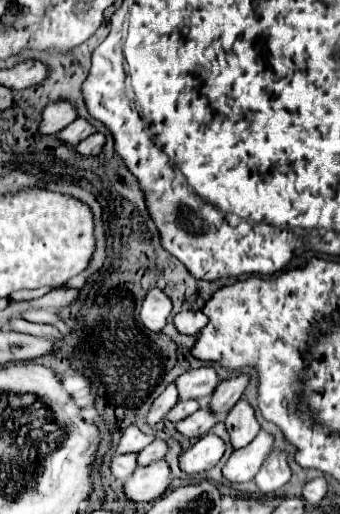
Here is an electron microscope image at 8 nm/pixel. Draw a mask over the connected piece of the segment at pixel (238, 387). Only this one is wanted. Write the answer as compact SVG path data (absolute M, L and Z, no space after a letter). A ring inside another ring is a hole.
M238 374L234 378L228 378L228 380L220 382L218 388L214 390L210 408L216 410L218 414L226 414L238 402L238 398L244 394L248 382L250 382L248 374Z

